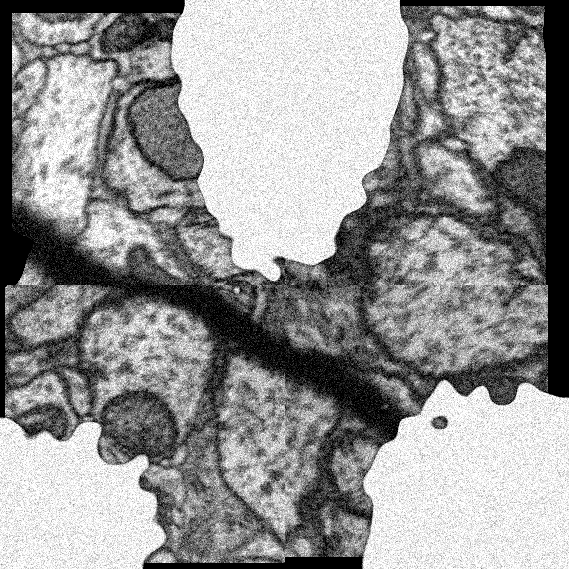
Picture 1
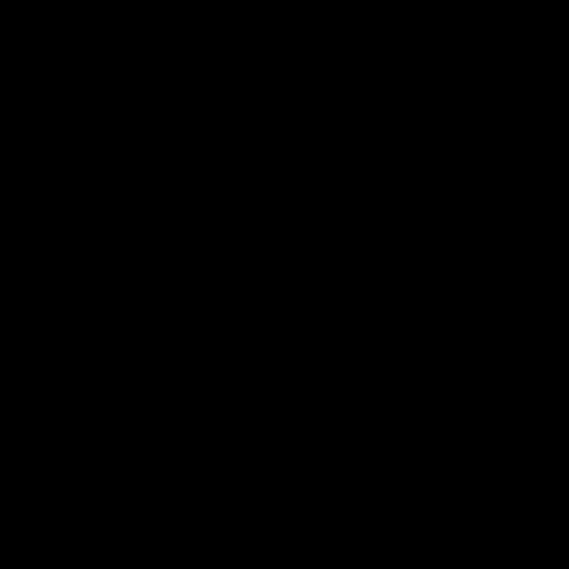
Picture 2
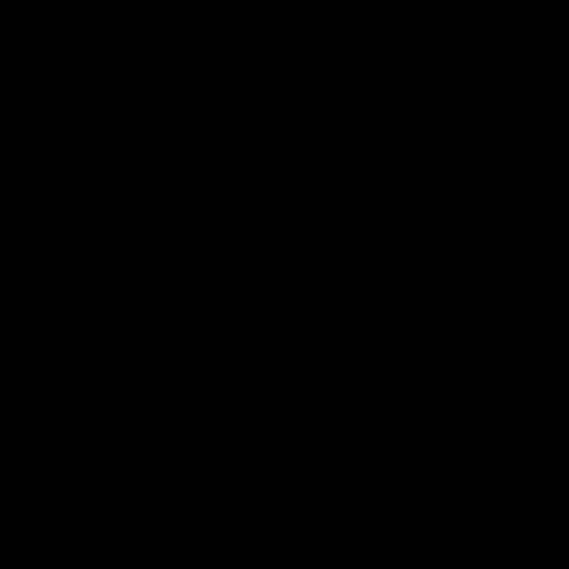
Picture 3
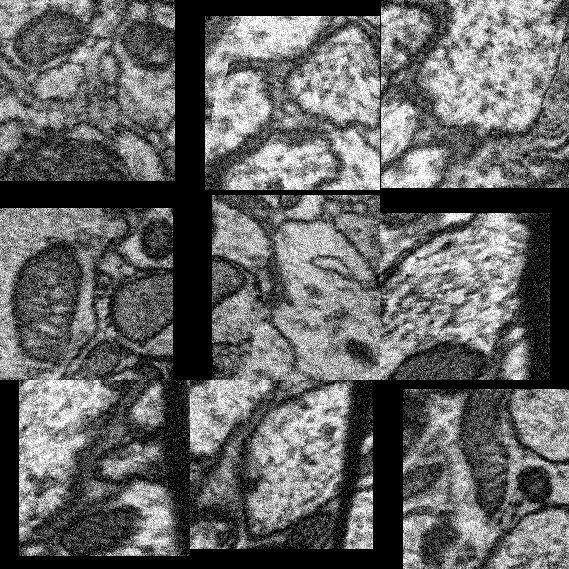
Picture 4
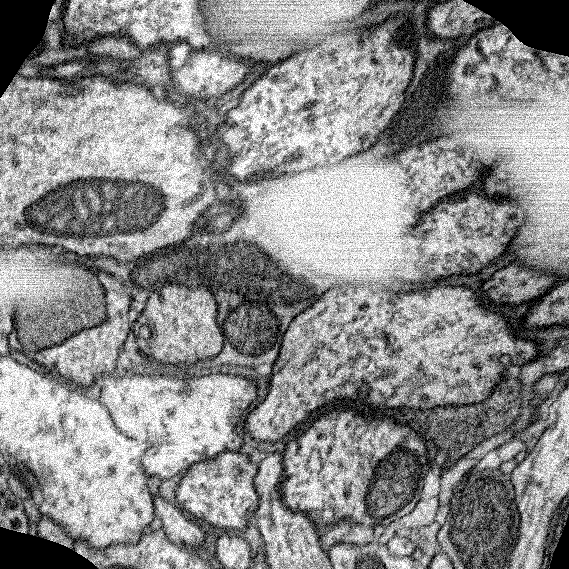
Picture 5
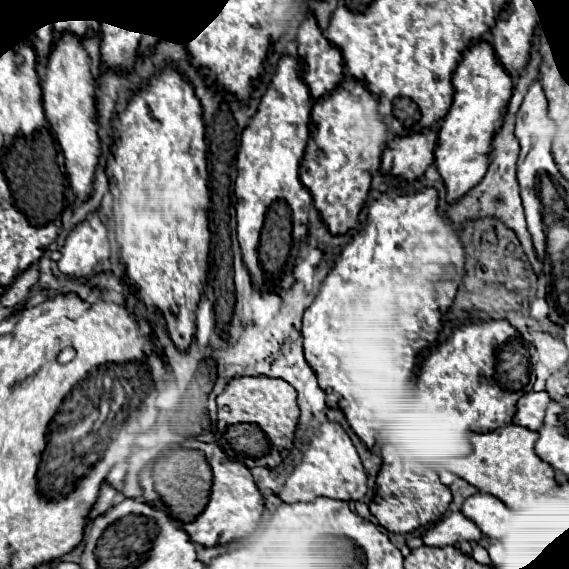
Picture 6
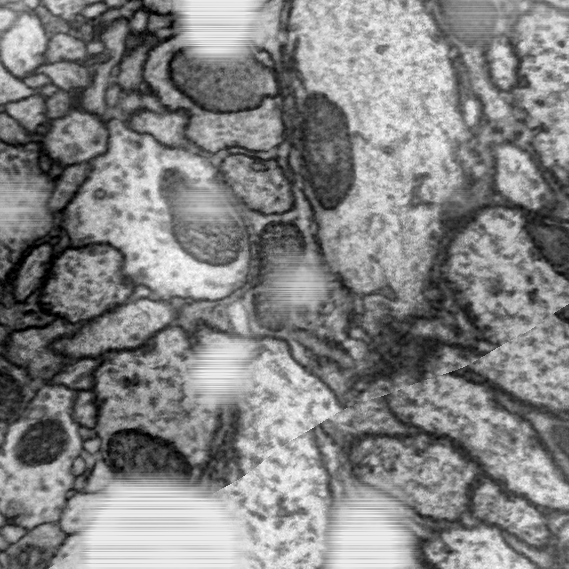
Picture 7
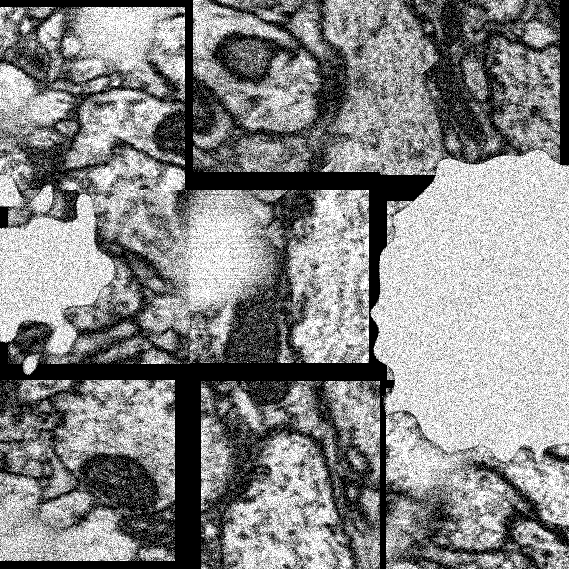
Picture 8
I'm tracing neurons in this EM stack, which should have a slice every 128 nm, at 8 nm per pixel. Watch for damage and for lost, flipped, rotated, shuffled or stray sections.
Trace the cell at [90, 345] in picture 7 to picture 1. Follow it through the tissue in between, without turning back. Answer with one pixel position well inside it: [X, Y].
[61, 311]

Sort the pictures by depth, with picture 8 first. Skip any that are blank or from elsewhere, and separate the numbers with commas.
8, 7, 1, 5, 4, 6

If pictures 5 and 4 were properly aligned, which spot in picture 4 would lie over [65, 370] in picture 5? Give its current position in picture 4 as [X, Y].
[252, 316]

